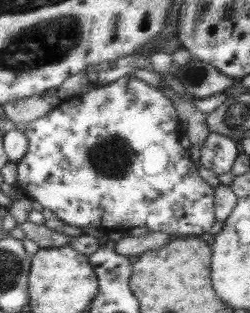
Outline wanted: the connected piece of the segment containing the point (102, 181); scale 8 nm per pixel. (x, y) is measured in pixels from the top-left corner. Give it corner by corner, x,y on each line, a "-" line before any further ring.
129,74
120,77
114,82
110,82
89,90
82,95
76,95
70,98
65,96
64,101
60,103
51,112
45,116
41,116
37,120
33,120
26,124
24,133
28,138
28,150
25,157
17,162
17,193
27,195
32,200
37,200
43,208
48,208
55,213
57,224
66,223
71,226
115,226
117,228
129,230
129,228
137,228
137,226
147,227
149,232
161,231
173,237
176,234
203,234
209,232
215,224
215,214
213,214
213,188
203,182
199,178
199,174
195,172
194,165
187,154
187,150
179,144
179,122
177,122
177,112
173,108
172,100
166,97
159,89
147,84
138,75

